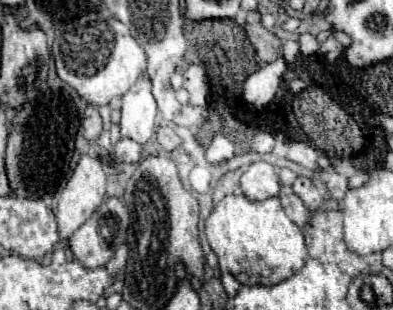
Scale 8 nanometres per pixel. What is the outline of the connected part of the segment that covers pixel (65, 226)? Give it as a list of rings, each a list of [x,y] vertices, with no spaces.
[[[84,155],[72,177],[68,179],[58,205],[56,205],[56,221],[60,241],[66,241],[104,201],[106,193],[106,173],[102,163],[96,157]]]

